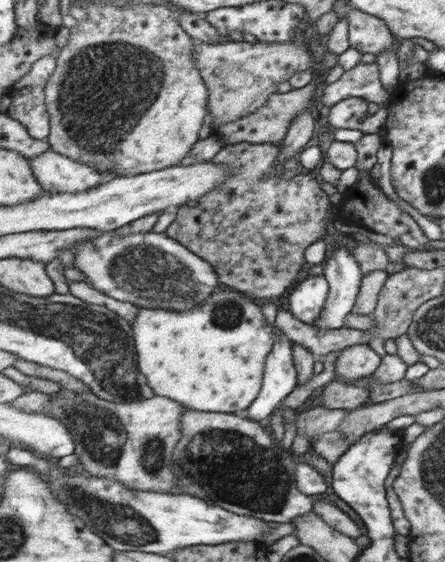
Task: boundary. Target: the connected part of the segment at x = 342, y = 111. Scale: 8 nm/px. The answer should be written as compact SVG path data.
M345 98L331 105L323 115L332 128L358 130L360 123L368 117L367 104L361 98Z

